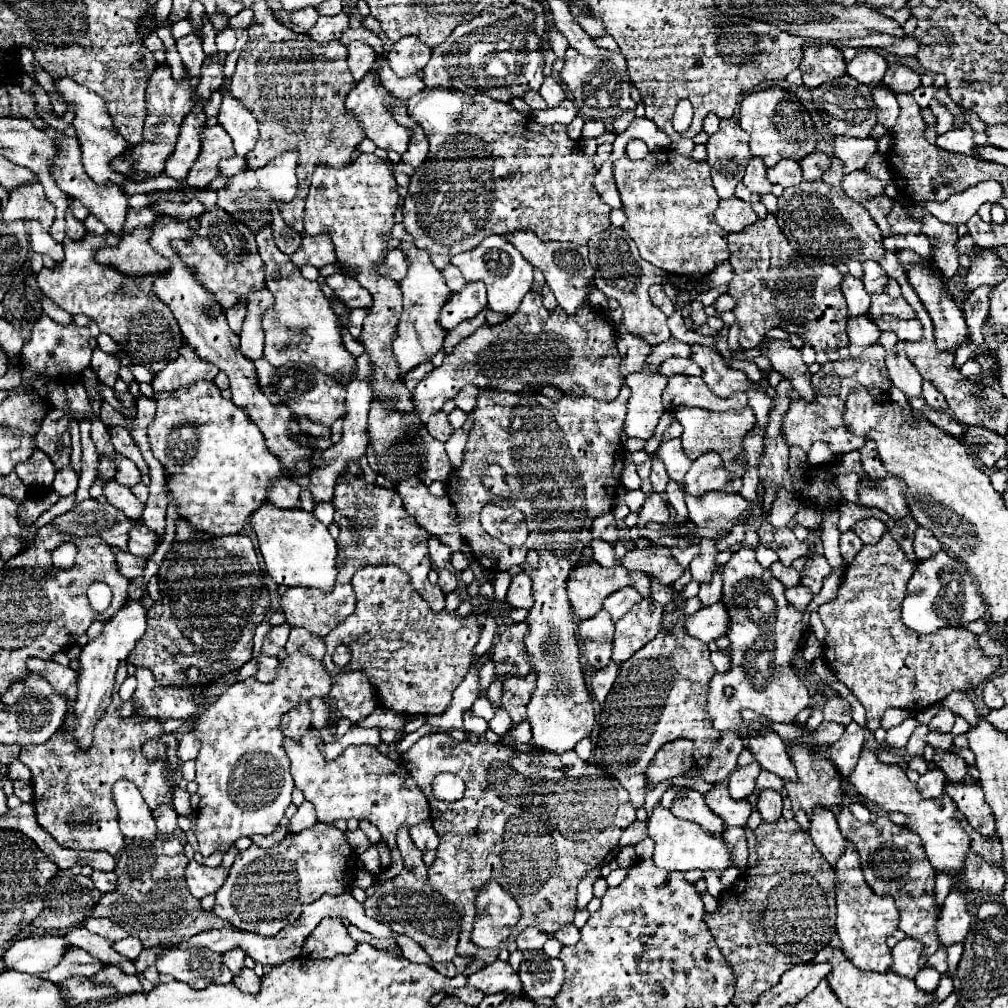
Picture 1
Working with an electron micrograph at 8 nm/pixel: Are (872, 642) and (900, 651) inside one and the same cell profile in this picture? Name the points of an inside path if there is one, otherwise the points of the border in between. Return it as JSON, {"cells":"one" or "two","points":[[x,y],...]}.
{"cells":"one","points":[[887,657]]}

